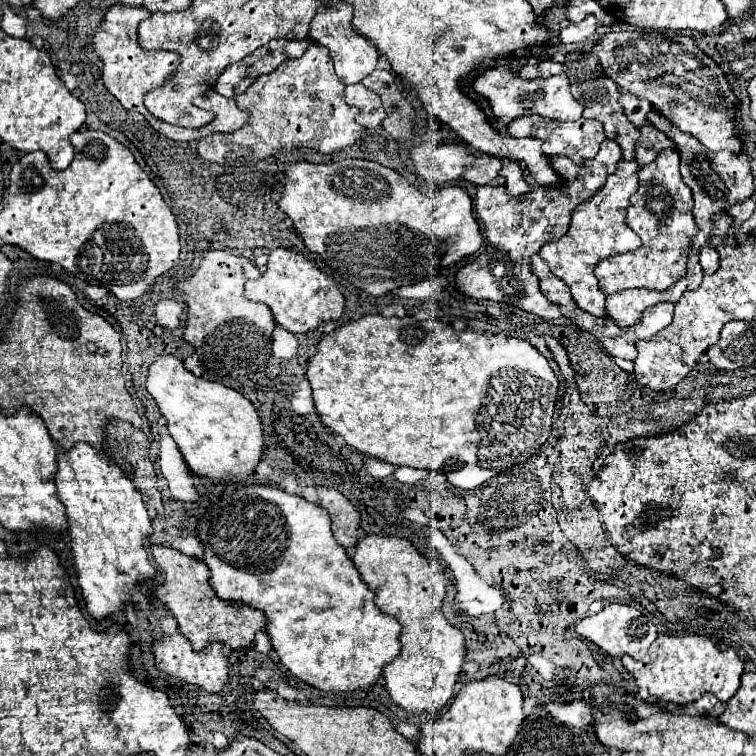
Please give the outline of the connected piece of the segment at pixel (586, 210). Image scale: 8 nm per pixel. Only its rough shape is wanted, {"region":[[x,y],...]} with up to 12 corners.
{"region":[[637,161],[617,163],[539,255],[583,311],[607,317],[593,267],[635,251]]}

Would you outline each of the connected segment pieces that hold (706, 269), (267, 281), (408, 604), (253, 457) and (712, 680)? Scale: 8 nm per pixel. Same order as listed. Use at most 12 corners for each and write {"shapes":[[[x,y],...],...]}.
{"shapes":[[[711,245],[699,249],[703,273],[711,275],[719,255]],[[269,253],[245,297],[307,333],[339,319],[335,281],[303,255]],[[407,539],[351,559],[403,627],[383,669],[401,709],[441,711],[467,653],[443,617],[445,577]],[[155,357],[145,389],[183,459],[211,483],[263,455],[253,403]],[[659,635],[623,657],[637,685],[687,705],[729,701],[743,661],[705,635]]]}

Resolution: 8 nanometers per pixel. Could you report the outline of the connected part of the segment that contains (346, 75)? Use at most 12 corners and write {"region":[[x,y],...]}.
{"region":[[349,3],[317,11],[309,37],[345,83],[375,71],[377,49],[351,29]]}

